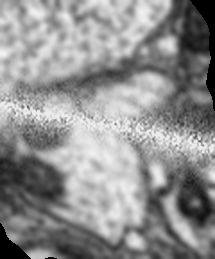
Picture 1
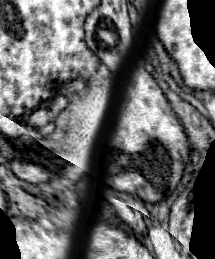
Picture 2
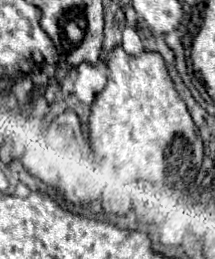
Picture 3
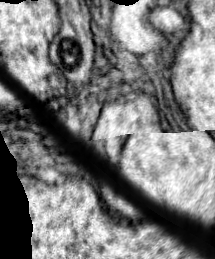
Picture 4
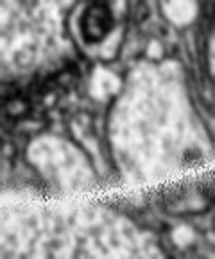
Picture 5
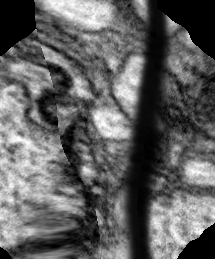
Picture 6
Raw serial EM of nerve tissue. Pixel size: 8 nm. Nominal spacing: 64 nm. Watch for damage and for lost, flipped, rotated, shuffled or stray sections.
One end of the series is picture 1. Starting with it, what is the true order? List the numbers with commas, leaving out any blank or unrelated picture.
1, 3, 5, 6, 2, 4

